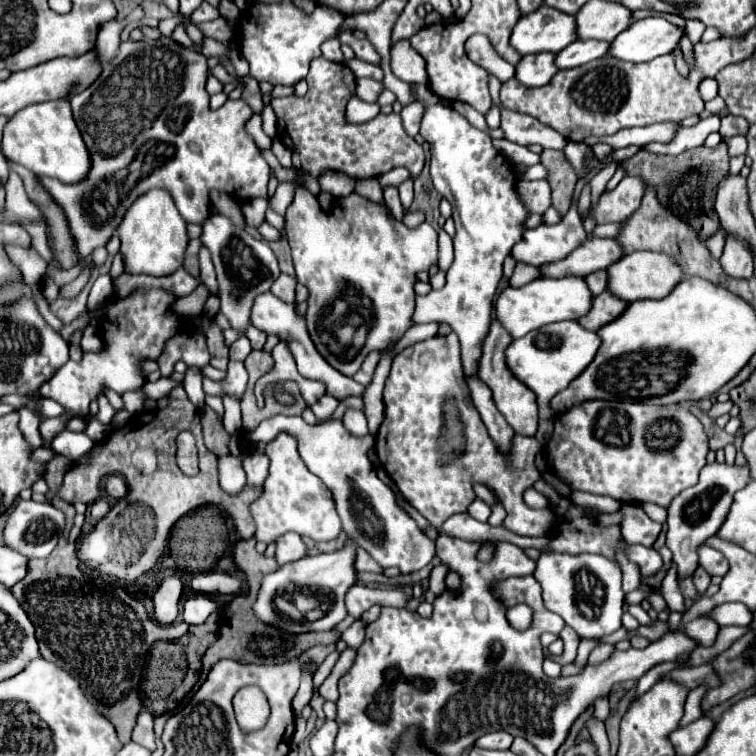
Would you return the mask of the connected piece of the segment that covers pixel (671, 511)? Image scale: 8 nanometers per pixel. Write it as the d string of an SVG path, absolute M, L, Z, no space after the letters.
M713 462L707 464L701 474L699 482L681 494L673 498L671 506L667 508L667 548L673 552L673 562L677 564L679 578L691 576L697 568L697 546L701 546L709 536L717 534L723 520L727 518L727 512L733 502L733 494L741 488L745 488L751 482L749 466L729 466L727 462Z

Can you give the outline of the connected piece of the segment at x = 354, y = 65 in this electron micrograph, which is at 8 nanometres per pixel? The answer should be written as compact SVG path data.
M352 61L347 62L347 66L353 70L353 74L357 78L373 78L377 82L383 80L383 70L381 66L375 66L375 64L370 64L364 61Z

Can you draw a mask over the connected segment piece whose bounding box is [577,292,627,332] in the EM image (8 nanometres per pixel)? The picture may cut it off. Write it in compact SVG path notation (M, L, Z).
M603 292L593 298L593 306L589 308L589 314L585 314L585 318L579 318L577 322L581 322L581 326L585 326L585 330L595 332L601 326L605 326L607 322L611 322L613 318L617 318L625 310L625 306L627 306L627 302L615 298L609 292Z

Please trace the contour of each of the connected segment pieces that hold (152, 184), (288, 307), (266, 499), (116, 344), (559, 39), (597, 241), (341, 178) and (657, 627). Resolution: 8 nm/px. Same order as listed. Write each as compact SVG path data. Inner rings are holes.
M161 36L157 40L143 38L139 42L127 40L119 46L117 56L105 64L101 78L97 78L89 90L71 98L73 118L91 152L93 170L89 178L77 186L65 186L51 178L41 180L51 196L65 208L81 258L93 248L105 246L131 204L153 188L169 190L177 210L187 222L203 222L211 216L211 190L227 192L239 200L269 198L267 180L271 168L259 154L253 138L243 130L243 124L249 120L253 110L241 99L228 99L220 110L211 110L209 94L205 90L207 76L207 58L193 48L181 46L169 36ZM97 204L107 210L107 216L105 210L103 214L97 210Z
M265 292L265 294L259 294L255 298L255 304L253 304L253 316L251 316L251 322L255 328L263 330L265 334L275 334L279 336L291 350L295 362L297 362L297 370L303 378L307 380L317 380L317 382L323 382L325 388L327 388L327 394L335 396L337 400L343 400L347 396L363 396L365 392L365 386L361 386L359 382L355 384L353 378L341 374L339 370L335 370L333 366L329 366L329 362L325 362L325 358L317 352L317 348L313 346L309 334L307 334L307 328L305 328L305 320L303 316L297 312L297 304L291 302L283 302L279 300L277 296L273 296L271 292Z
M281 432L267 444L265 454L269 458L269 476L261 486L263 490L259 498L251 504L251 516L257 526L255 540L269 544L285 532L297 532L299 536L307 536L315 542L335 540L341 534L341 520L335 510L333 496L325 484L309 472L305 462L301 462L297 438Z
M139 290L139 292L133 292L129 298L117 300L115 304L111 304L107 308L107 312L103 314L104 321L101 324L105 348L99 354L85 352L83 360L79 364L69 360L39 390L41 396L51 398L67 408L65 416L41 422L39 432L43 438L43 448L49 448L53 436L59 434L61 430L65 430L65 422L69 418L73 418L73 416L85 418L87 416L89 402L97 396L97 392L103 386L109 386L117 394L121 394L127 390L139 390L145 384L145 376L141 374L139 360L141 358L157 360L157 356L163 350L165 340L171 338L179 330L179 318L167 312L167 308L173 300L175 300L175 296L165 290Z
M541 6L539 10L519 18L509 44L521 56L525 56L539 52L557 54L575 40L575 16L569 16L549 6Z
M587 238L567 258L541 266L543 278L559 276L587 276L597 270L605 270L609 264L621 258L621 246L613 238Z
M329 170L329 174L321 174L321 178L317 178L317 180L319 180L323 192L329 192L335 198L347 196L355 188L355 180L349 178L347 174L337 174L337 170Z
M656 620L651 626L640 625L636 630L626 631L623 635L630 639L637 633L653 642L661 638L666 632L668 632L667 622Z

